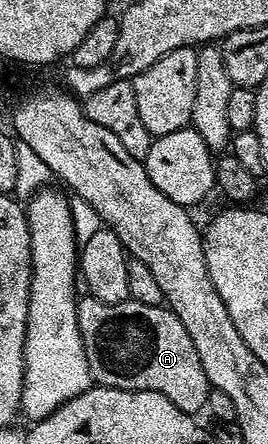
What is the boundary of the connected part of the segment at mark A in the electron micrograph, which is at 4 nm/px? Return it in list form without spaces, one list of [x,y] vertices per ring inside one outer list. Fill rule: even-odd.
[[[78,298],[77,323],[89,359],[92,378],[108,389],[157,391],[181,411],[198,414],[213,388],[201,367],[201,355],[185,331],[185,323],[163,305],[146,305],[130,299],[121,303],[101,303],[97,298]]]

